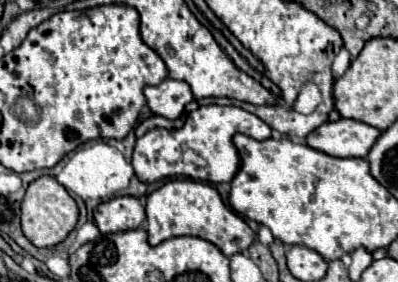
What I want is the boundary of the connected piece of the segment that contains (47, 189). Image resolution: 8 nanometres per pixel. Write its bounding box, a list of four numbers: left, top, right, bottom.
[22,175,78,247]

